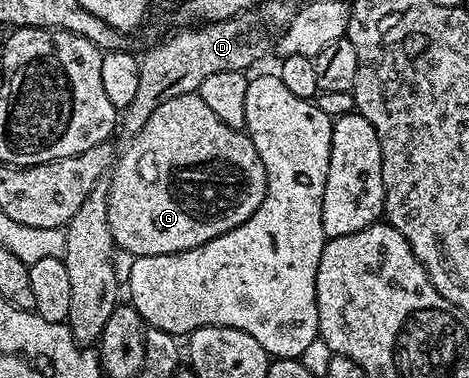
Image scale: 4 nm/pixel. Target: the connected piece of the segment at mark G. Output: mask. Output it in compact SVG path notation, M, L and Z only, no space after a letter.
M197 92L176 95L176 99L168 99L168 103L160 103L160 107L156 107L156 111L152 111L148 123L144 123L144 127L135 137L129 138L128 144L130 146L127 147L126 154L123 157L121 154L117 158L108 177L110 183L108 227L112 227L112 239L115 246L118 249L134 253L135 257L155 257L156 255L168 255L169 253L188 251L192 247L200 247L236 227L240 227L240 223L248 220L256 211L256 207L260 207L260 203L264 203L266 172L250 134L240 129L228 127L228 123L220 123L220 119L216 119L216 114L210 110L208 103L204 103L204 99L198 97Z

